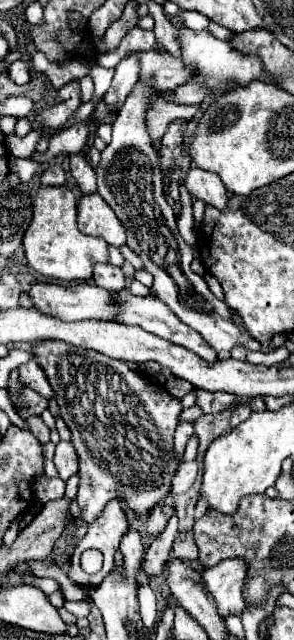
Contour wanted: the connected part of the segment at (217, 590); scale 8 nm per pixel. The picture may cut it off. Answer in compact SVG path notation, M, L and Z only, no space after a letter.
M226 559L216 567L202 571L202 581L208 593L216 601L218 615L226 619L228 615L240 615L244 609L242 585L246 579L246 567L242 559Z

